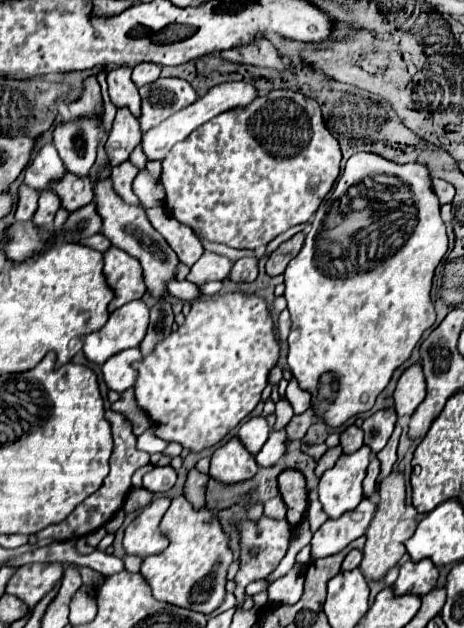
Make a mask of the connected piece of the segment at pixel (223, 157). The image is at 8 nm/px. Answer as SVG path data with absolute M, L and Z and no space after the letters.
M272 90L244 108L212 118L170 150L162 162L166 210L182 224L204 234L206 240L246 248L260 258L270 240L312 218L340 174L340 158L338 140L328 132L318 102L300 92Z

